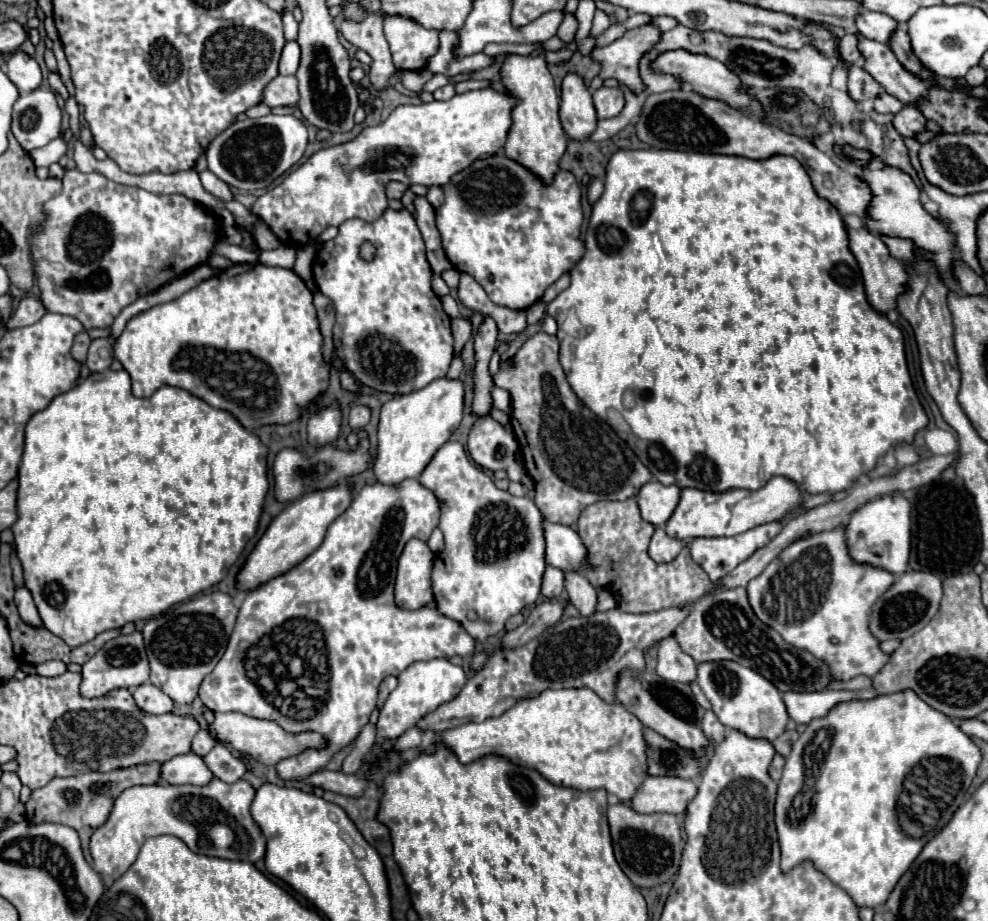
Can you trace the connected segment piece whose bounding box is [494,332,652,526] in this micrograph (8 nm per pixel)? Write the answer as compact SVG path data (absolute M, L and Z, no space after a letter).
M538 332L514 358L516 366L500 368L494 382L510 392L510 424L524 454L526 472L536 486L534 502L546 520L574 526L588 504L636 496L652 474L630 446L578 400L558 362L558 338Z

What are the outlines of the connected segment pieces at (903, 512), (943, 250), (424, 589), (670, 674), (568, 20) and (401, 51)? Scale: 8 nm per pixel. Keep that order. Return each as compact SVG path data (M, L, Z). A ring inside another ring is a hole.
M888 494L870 500L858 508L846 524L846 542L850 556L856 562L890 570L896 576L904 574L910 556L910 502L902 494Z
M850 144L842 146L842 156L848 162L852 160L864 162L860 178L868 184L872 192L872 200L862 218L864 228L876 236L904 236L904 240L912 240L916 248L924 248L924 252L932 252L932 256L936 256L936 268L940 268L940 276L944 276L944 284L948 284L950 290L958 288L958 282L952 274L952 266L956 260L956 254L954 254L956 236L952 236L952 228L948 228L948 222L944 218L930 214L922 206L920 190L914 184L914 180L906 172L900 172L900 168L888 168L888 164L872 156L872 152L856 150Z
M412 538L402 550L396 570L396 604L406 610L418 610L434 602L432 594L432 562L434 552L426 542Z
M674 636L658 642L658 676L668 682L692 682L696 678L696 662L688 656Z
M564 14L562 24L558 26L558 38L562 42L570 42L570 40L574 40L576 32L578 32L578 20L576 20L576 16L574 14Z
M400 14L384 16L384 36L390 44L390 52L392 52L392 60L396 68L402 68L402 70L406 68L420 70L426 58L430 58L438 50L438 30L428 30L416 20L410 20L408 16L400 16Z

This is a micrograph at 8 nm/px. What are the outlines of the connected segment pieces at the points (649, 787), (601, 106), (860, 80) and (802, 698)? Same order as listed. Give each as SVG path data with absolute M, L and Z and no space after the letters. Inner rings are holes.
M648 776L630 806L642 814L684 814L696 792L698 784L692 780L680 780L678 776Z
M598 88L594 94L594 104L598 104L596 112L598 112L598 118L612 118L612 116L618 116L624 108L624 92L622 88Z
M856 64L850 66L850 72L848 72L848 94L856 102L874 100L880 92L882 92L880 84L876 84L876 80L862 66L856 66Z
M872 688L848 692L848 690L824 690L824 692L784 692L782 700L792 720L798 724L808 724L814 718L826 716L830 708L838 702L854 700L854 698L874 698L876 692Z

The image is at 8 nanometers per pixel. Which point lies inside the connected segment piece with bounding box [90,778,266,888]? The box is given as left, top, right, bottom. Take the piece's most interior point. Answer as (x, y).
(214, 820)

